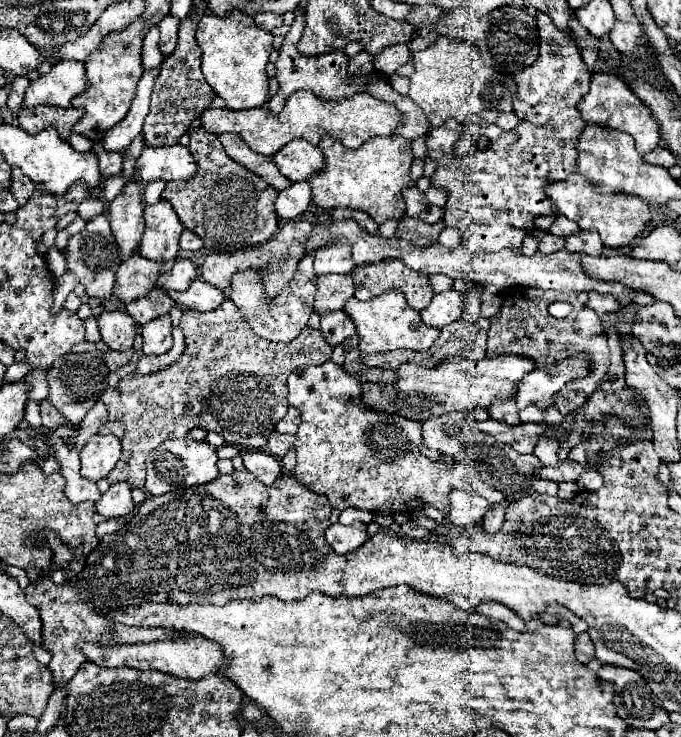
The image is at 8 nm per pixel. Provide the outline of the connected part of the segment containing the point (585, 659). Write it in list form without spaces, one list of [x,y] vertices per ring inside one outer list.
[[[587,632],[577,636],[577,644],[575,644],[575,656],[577,660],[581,660],[583,664],[589,664],[591,660],[595,660],[595,650],[593,650],[593,642],[589,638]]]

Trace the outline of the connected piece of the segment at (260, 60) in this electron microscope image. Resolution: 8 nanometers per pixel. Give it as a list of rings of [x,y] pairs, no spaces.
[[[229,10],[225,16],[205,14],[197,26],[195,38],[201,46],[201,68],[209,86],[227,102],[231,110],[257,108],[267,102],[267,72],[269,54],[273,50],[273,34],[259,28],[255,20],[241,10]]]

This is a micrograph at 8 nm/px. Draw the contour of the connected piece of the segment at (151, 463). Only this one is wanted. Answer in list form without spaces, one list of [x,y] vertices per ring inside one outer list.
[[[189,438],[163,442],[153,452],[149,452],[145,466],[147,466],[145,490],[149,494],[167,494],[171,490],[179,490],[179,488],[187,488],[187,486],[209,484],[209,482],[217,480],[217,476],[219,476],[215,448],[211,448],[207,442],[197,442],[197,440],[189,440]]]

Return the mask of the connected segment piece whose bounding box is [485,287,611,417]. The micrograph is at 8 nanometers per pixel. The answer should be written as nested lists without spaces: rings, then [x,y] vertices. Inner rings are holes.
[[[530,287],[529,294],[509,292],[509,294],[505,294],[499,312],[491,318],[491,328],[489,328],[489,338],[487,338],[485,358],[495,358],[499,354],[519,354],[519,356],[531,358],[537,368],[547,368],[547,370],[549,370],[549,362],[561,362],[561,360],[565,360],[569,356],[575,356],[575,354],[585,354],[591,360],[589,374],[585,378],[571,380],[553,398],[555,408],[564,417],[569,412],[574,412],[577,408],[580,408],[582,406],[581,400],[583,400],[584,404],[595,390],[601,388],[601,384],[607,380],[607,370],[609,370],[611,352],[609,352],[607,336],[601,334],[601,336],[593,336],[593,338],[581,338],[573,330],[573,320],[575,320],[577,312],[581,311],[584,307],[584,304],[578,301],[577,294],[573,292],[565,293]],[[561,301],[574,303],[574,306],[567,318],[557,320],[557,318],[549,314],[548,307],[554,302]]]

